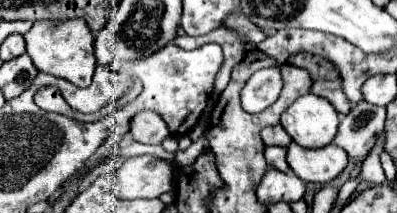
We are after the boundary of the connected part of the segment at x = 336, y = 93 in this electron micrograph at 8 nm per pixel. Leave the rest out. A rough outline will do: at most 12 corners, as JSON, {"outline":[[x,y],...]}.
{"outline":[[299,54],[291,64],[313,80],[311,94],[329,100],[339,114],[351,104],[335,68],[319,56]]}

